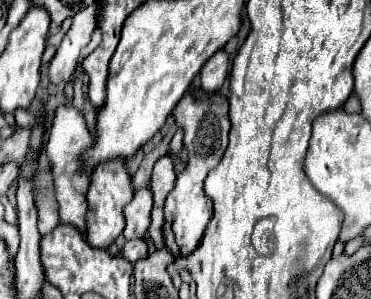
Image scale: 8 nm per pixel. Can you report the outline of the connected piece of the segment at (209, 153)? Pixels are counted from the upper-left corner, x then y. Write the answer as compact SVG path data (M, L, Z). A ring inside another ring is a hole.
M192 93L186 95L174 109L174 119L184 129L184 149L188 151L188 163L184 171L176 175L176 185L166 197L164 205L164 243L166 249L174 257L190 255L198 243L202 241L202 235L206 233L206 227L210 223L212 215L212 203L204 197L202 185L206 175L220 163L226 145L228 145L228 131L230 131L230 117L228 117L228 101L222 99L218 93Z

